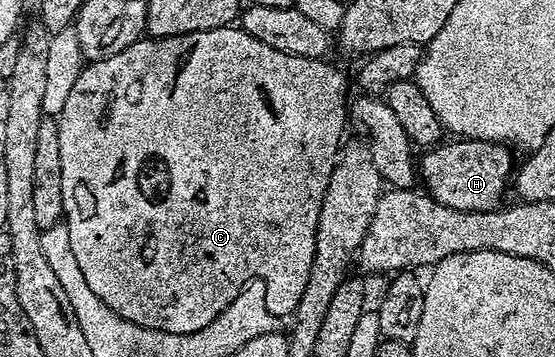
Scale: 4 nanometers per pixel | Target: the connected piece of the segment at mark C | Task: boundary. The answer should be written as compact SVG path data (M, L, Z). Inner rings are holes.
M235 24L168 38L144 36L125 48L125 52L117 52L117 56L87 62L81 76L77 76L77 84L73 84L69 91L65 108L61 108L57 121L61 140L63 216L69 228L73 253L77 255L77 265L81 267L89 288L93 288L93 292L97 292L117 316L161 332L188 334L205 328L205 324L233 304L235 297L243 291L243 285L251 278L264 279L270 293L279 297L287 316L294 315L301 292L305 292L309 284L321 204L341 154L347 118L349 122L347 78L331 60L277 52L277 48L261 44L261 40L249 36L249 32Z

